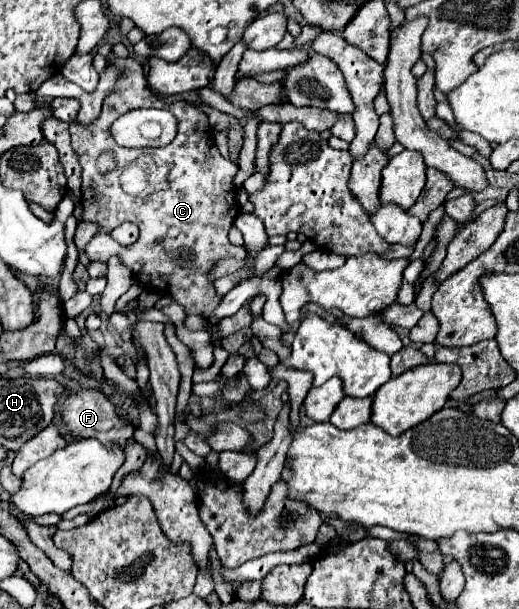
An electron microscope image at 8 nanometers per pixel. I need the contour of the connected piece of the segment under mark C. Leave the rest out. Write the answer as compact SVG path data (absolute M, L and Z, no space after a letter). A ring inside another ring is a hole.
M107 43L99 45L99 55L103 55L107 59L107 63L111 63L111 65L117 67L119 79L117 79L113 91L105 97L101 115L93 123L89 123L89 125L71 123L69 125L69 131L71 131L71 147L77 153L79 165L83 169L83 201L81 201L81 205L83 205L83 221L95 223L99 227L99 233L87 243L85 253L87 253L87 257L91 261L103 261L103 263L109 257L117 255L133 271L133 275L143 285L151 285L151 287L157 287L157 289L165 291L167 295L173 295L173 299L183 305L183 309L185 309L187 315L207 317L219 305L219 301L221 301L221 297L217 297L217 293L215 293L213 279L209 275L213 263L219 261L219 259L223 259L223 257L235 257L237 260L244 260L247 257L247 253L245 253L243 247L235 247L227 239L227 231L233 227L235 215L239 215L239 205L237 205L237 199L235 199L237 189L231 183L233 181L233 175L237 173L237 165L231 163L231 161L227 161L217 151L215 141L213 141L213 135L211 135L209 119L207 119L207 115L201 109L197 109L195 105L187 103L187 101L165 103L165 101L153 97L153 93L147 89L147 77L143 73L141 61L137 61L133 57L127 57L127 59L115 57L113 55L113 49ZM139 107L167 109L167 111L171 111L179 119L179 133L173 139L173 143L169 143L167 147L161 147L161 149L153 149L153 155L157 155L161 161L167 161L167 163L173 165L173 169L169 173L169 187L163 189L163 191L145 193L145 195L143 195L143 191L139 191L141 189L139 183L143 183L143 181L139 181L137 161L133 165L129 165L131 163L131 157L139 157L139 149L125 149L125 147L117 145L115 139L111 137L111 131L109 131L111 125L113 125L113 121L117 117L121 117L123 113L127 113L131 109L139 109ZM99 151L113 151L117 155L117 169L115 171L105 173L105 175L101 175L97 171L97 163L95 161L99 157ZM123 221L131 221L131 223L135 223L141 229L139 241L135 245L131 245L131 247L121 247L111 237L111 231L117 225L121 225Z

